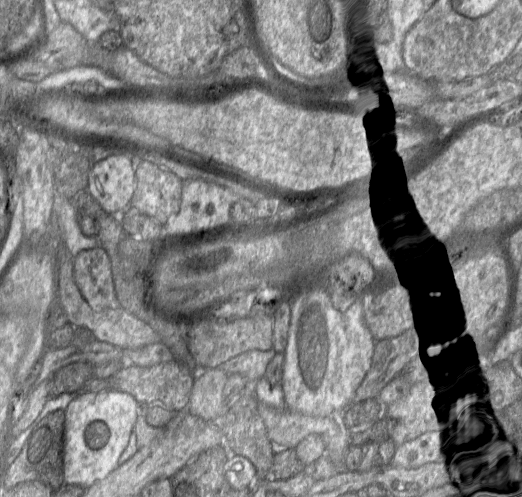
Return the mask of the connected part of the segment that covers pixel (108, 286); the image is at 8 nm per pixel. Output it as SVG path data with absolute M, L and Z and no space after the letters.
M100 245L82 250L73 258L75 282L90 306L96 310L119 307L111 261Z

